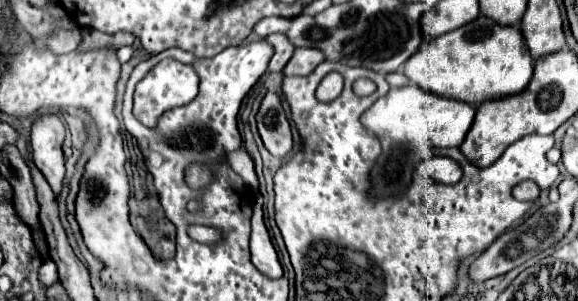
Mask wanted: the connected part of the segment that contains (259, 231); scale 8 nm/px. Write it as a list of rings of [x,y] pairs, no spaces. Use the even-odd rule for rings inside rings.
[[[253,216],[251,228],[253,228],[253,232],[251,232],[251,262],[253,262],[253,266],[265,276],[283,276],[283,269],[279,264],[277,252],[271,244],[263,216]]]

